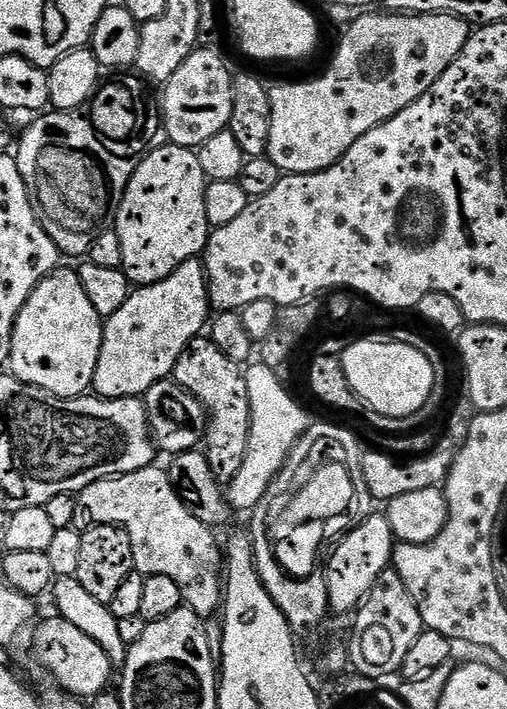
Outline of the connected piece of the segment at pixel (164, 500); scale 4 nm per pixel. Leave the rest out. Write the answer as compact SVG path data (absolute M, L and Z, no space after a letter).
M159 466L143 468L130 474L112 476L106 480L99 480L86 486L78 493L78 508L81 513L89 516L92 524L113 524L126 534L130 534L130 542L134 546L135 571L141 572L145 578L150 576L165 576L174 578L178 586L184 591L184 604L193 608L202 618L209 618L221 611L224 598L224 580L222 569L226 564L226 556L222 551L222 544L216 541L216 536L211 527L203 524L184 505L184 499L176 491L172 477Z

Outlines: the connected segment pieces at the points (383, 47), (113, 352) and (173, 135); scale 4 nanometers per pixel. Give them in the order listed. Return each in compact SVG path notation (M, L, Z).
M384 10L371 12L357 15L360 17L345 30L344 37L340 40L340 49L337 50L336 57L332 60L332 65L325 70L324 76L318 77L317 80L304 80L301 84L280 84L277 88L273 87L269 91L268 97L272 102L272 118L270 122L270 142L268 143L266 155L269 160L274 162L274 166L280 168L281 173L301 176L302 174L321 172L330 166L334 166L344 158L344 155L350 150L350 146L354 146L354 142L358 142L358 138L362 138L362 134L366 134L370 130L377 128L378 125L394 119L399 112L406 110L406 106L418 102L418 98L422 98L422 94L426 94L430 90L430 86L434 86L434 82L438 82L438 78L442 78L444 71L460 57L460 52L468 44L470 24L462 16L451 16L445 12L422 14L421 16L389 14Z
M199 259L182 262L166 278L156 284L145 284L129 291L122 310L107 317L104 325L104 342L98 360L98 370L92 379L95 395L106 400L126 400L143 397L160 380L167 380L176 371L178 358L188 343L197 339L209 323L210 299L208 273Z
M197 47L163 85L163 131L171 143L193 150L199 149L219 132L225 131L232 123L234 110L234 72L228 69L227 62L214 49L204 47Z

